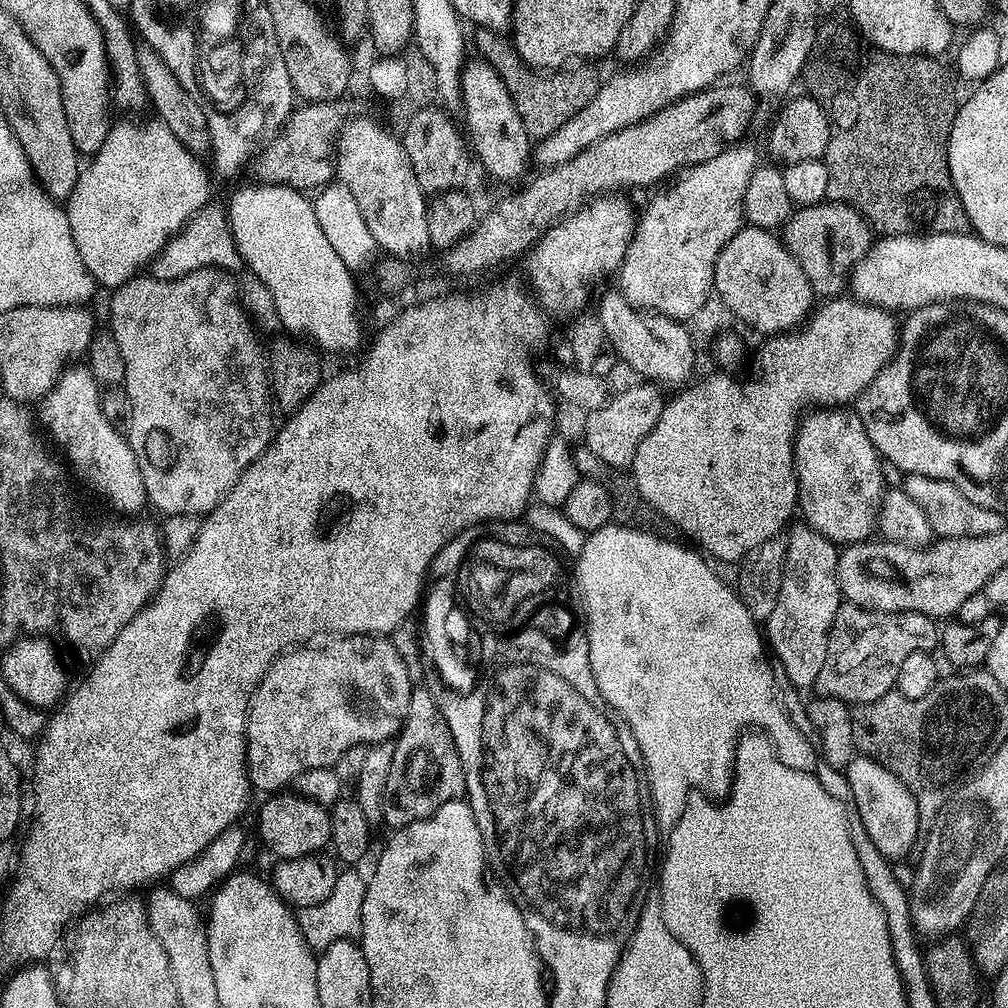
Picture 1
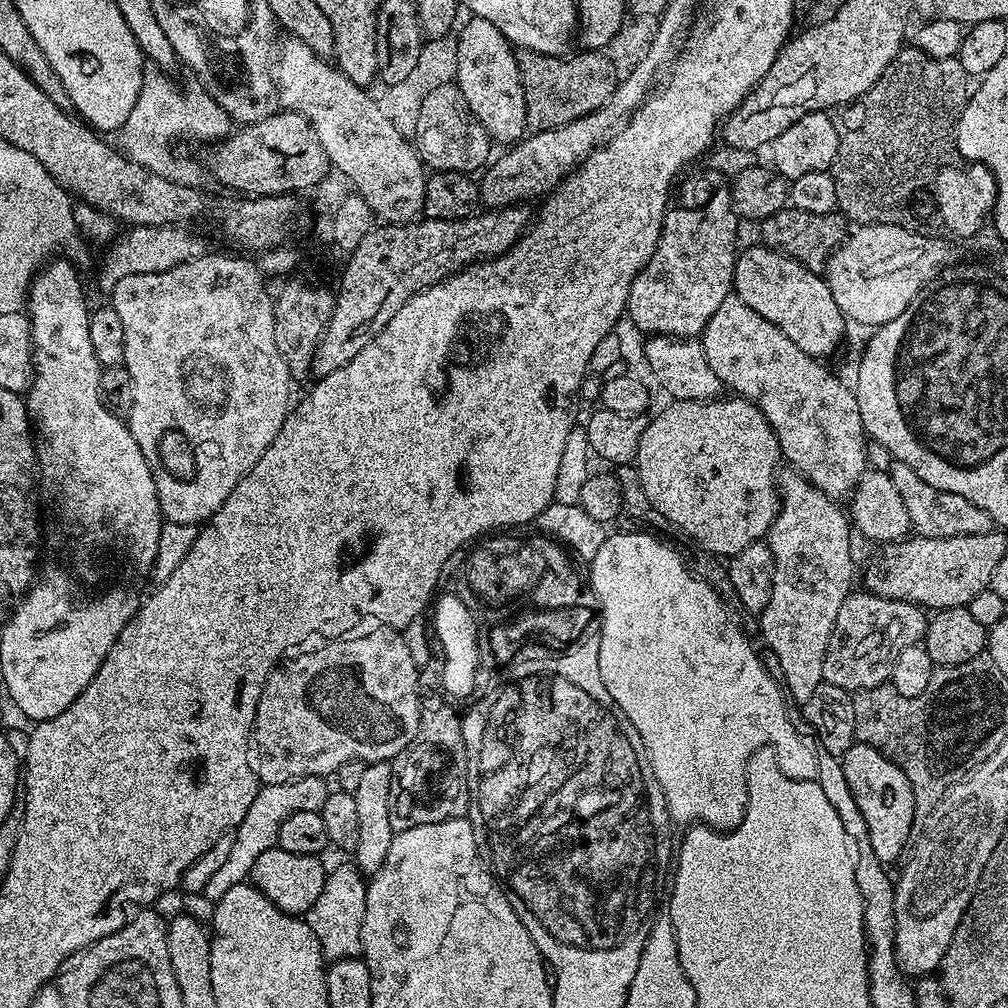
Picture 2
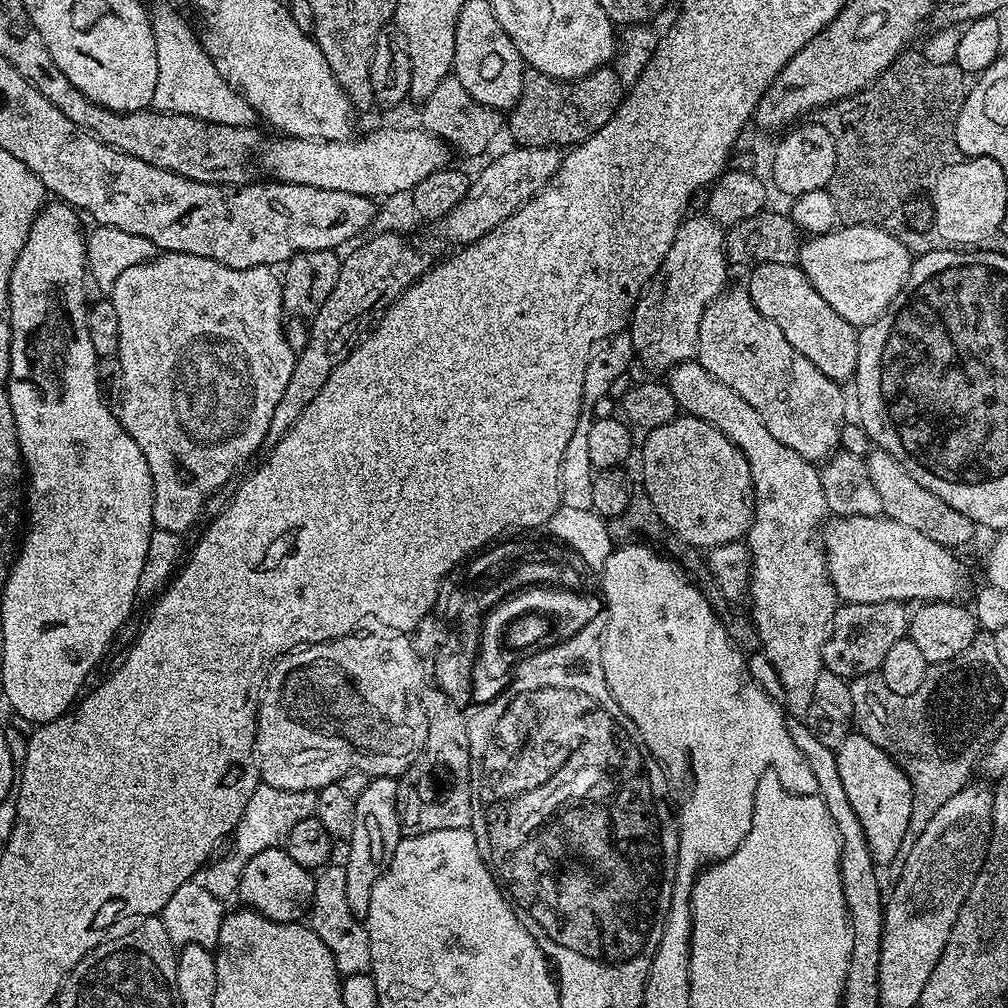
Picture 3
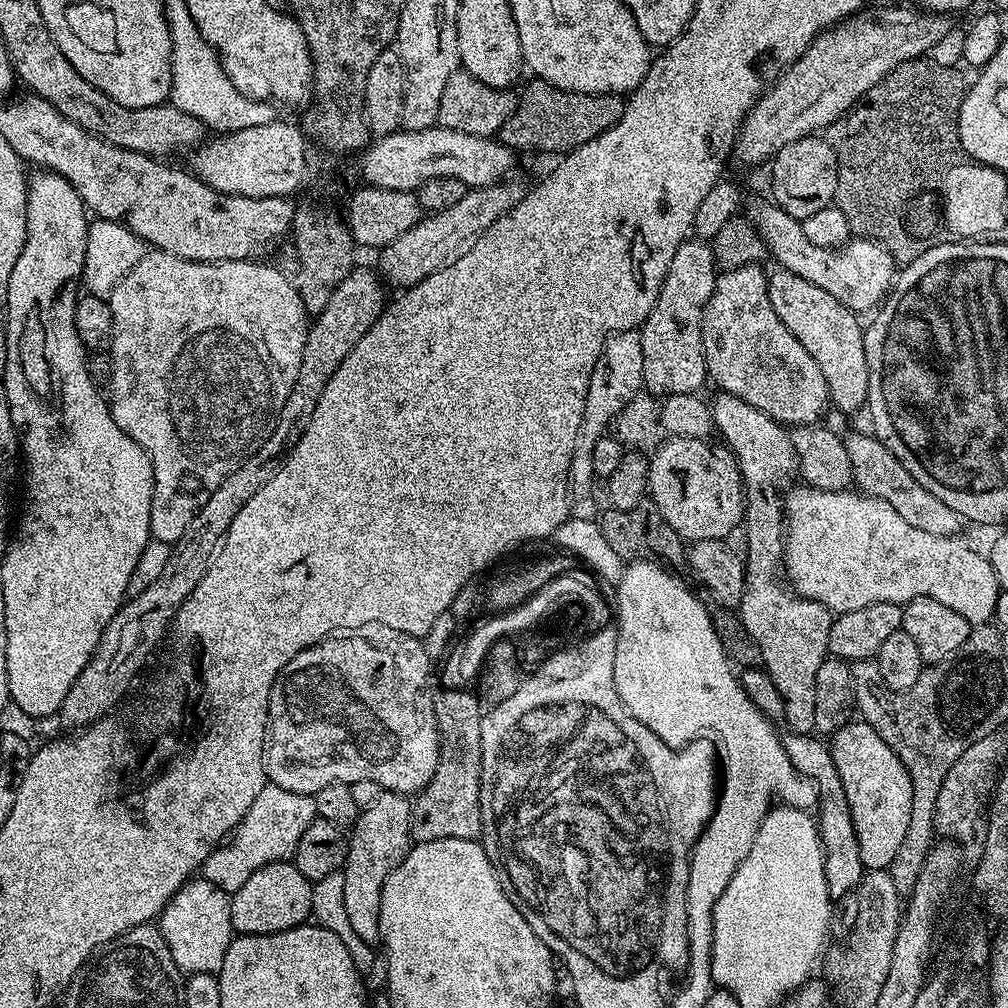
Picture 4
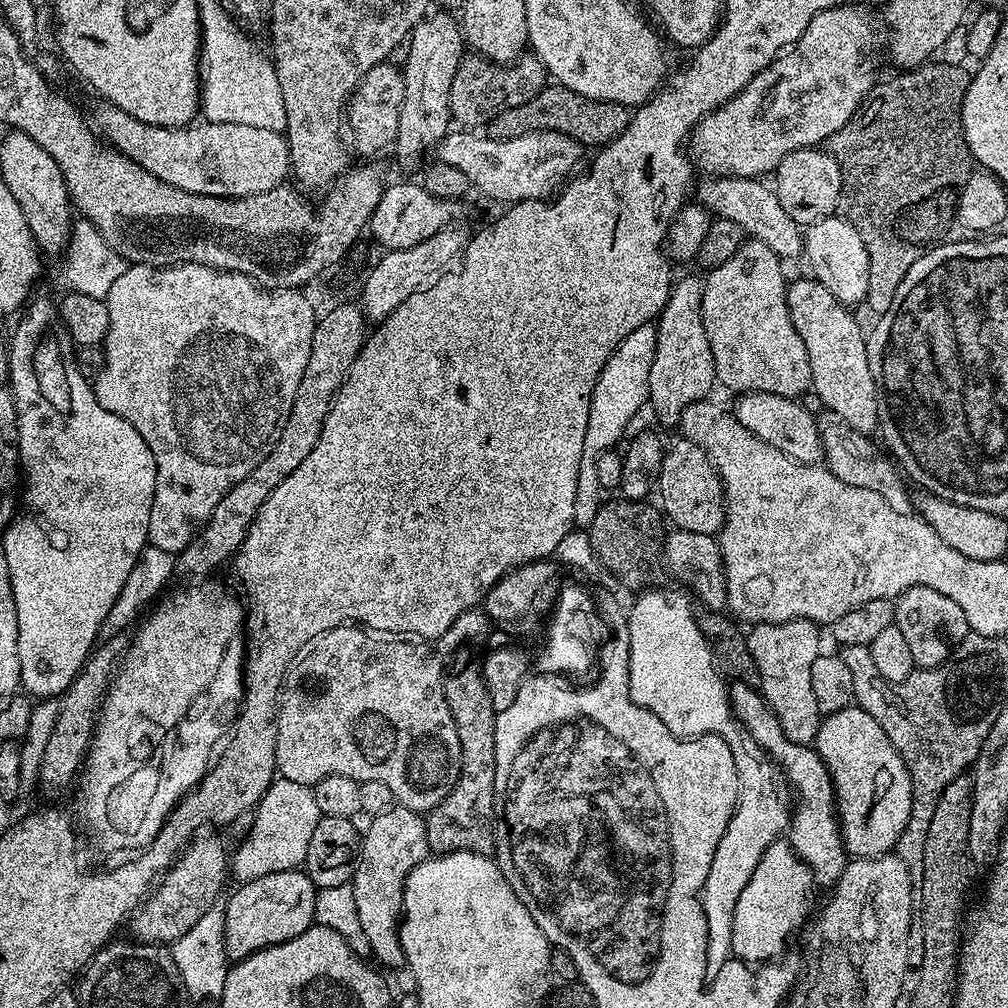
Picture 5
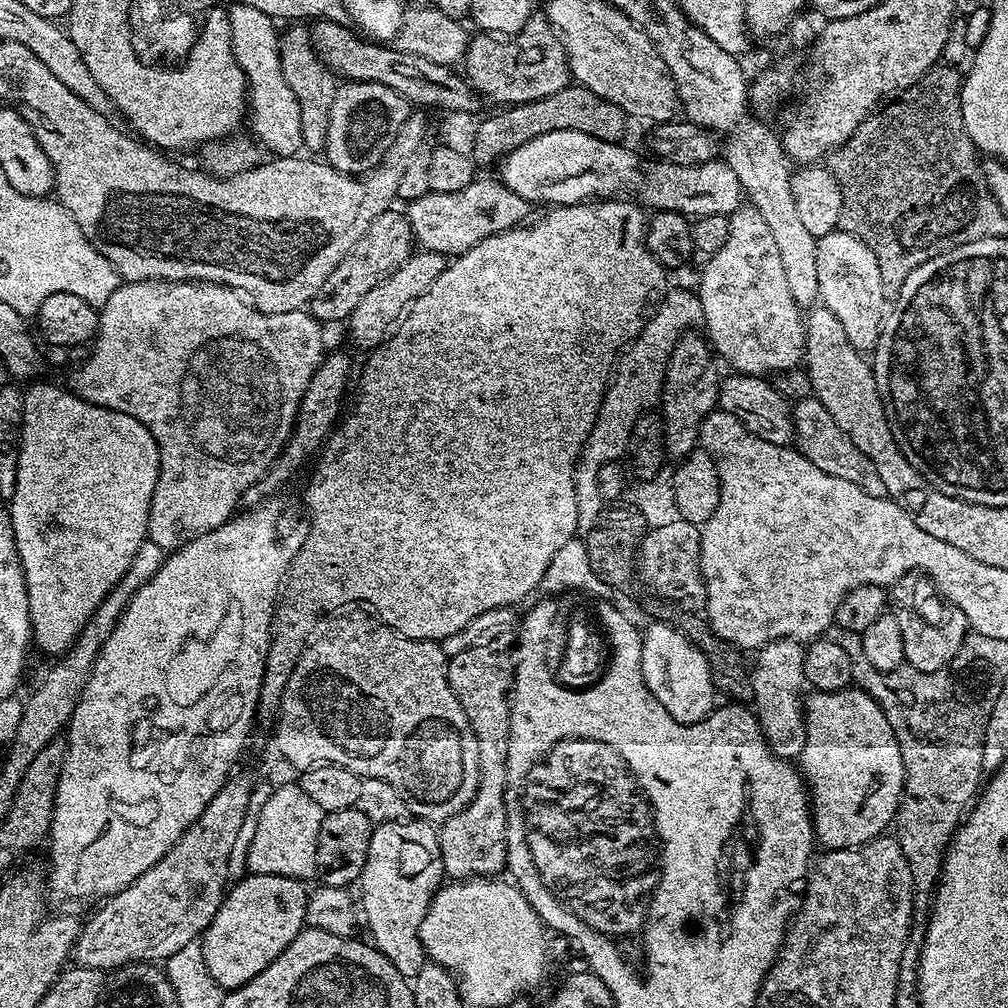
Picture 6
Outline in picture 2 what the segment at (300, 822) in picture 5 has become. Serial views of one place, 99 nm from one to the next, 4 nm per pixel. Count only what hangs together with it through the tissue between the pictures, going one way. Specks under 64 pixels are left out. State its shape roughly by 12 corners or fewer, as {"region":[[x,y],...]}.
{"region":[[325,777],[257,787],[226,863],[202,895],[215,902],[277,847],[290,814],[320,811]]}

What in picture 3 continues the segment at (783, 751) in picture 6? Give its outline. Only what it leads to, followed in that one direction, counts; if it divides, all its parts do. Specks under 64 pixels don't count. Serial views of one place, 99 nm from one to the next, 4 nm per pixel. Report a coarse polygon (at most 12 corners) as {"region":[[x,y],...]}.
{"region":[[695,359],[681,413],[744,452],[750,619],[807,717],[838,607],[820,468]]}

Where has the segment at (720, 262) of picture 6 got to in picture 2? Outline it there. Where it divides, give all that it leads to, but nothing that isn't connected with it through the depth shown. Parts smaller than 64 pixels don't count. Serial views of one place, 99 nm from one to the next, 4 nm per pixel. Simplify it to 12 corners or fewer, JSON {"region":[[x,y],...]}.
{"region":[[730,294],[702,343],[822,494],[866,470],[856,393]]}

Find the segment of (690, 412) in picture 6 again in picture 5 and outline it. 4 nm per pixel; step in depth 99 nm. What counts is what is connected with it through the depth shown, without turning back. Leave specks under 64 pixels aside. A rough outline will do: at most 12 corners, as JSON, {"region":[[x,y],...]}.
{"region":[[701,277],[675,281],[656,326],[648,404],[668,428],[717,383]]}

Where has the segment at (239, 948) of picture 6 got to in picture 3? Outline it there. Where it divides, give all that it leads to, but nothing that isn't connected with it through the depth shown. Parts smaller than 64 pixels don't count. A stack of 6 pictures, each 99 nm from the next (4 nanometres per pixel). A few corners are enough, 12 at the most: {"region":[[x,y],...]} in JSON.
{"region":[[283,846],[254,854],[238,896],[274,922],[309,915],[315,875]]}

